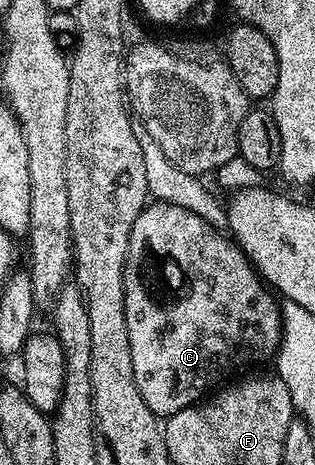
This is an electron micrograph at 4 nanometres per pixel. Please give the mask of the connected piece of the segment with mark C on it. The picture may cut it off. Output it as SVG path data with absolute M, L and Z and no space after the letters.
M149 203L138 214L138 218L134 218L134 230L130 230L130 246L124 267L124 310L126 312L126 330L130 340L130 362L134 366L134 382L138 386L146 406L150 406L150 410L157 418L167 418L178 414L178 410L192 407L205 393L215 389L221 383L219 380L231 368L240 368L243 364L256 364L259 360L271 361L275 357L276 349L280 347L280 335L282 334L280 306L277 297L266 287L260 273L253 268L248 257L225 233L211 228L205 220L198 218L198 214L194 214L190 210L182 210L182 206L174 204Z

